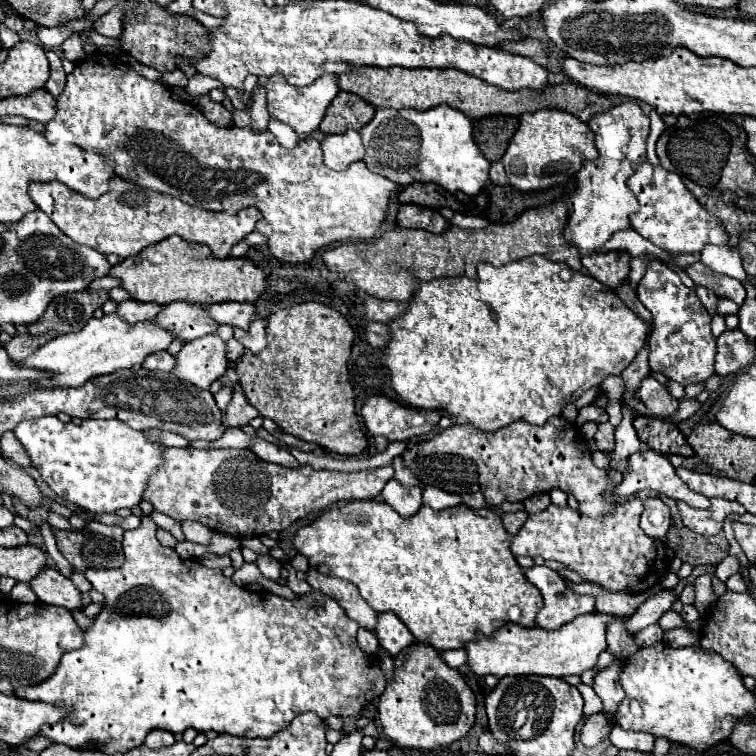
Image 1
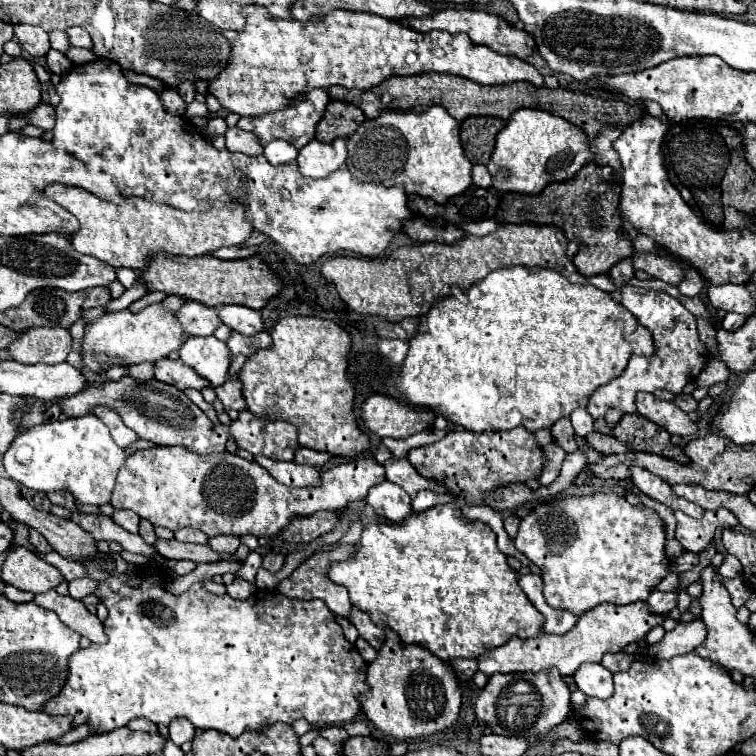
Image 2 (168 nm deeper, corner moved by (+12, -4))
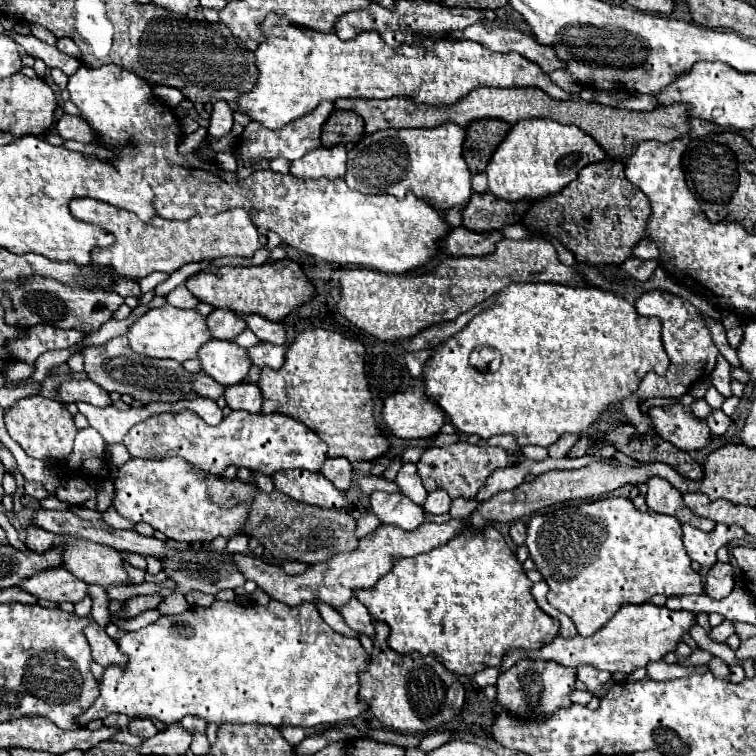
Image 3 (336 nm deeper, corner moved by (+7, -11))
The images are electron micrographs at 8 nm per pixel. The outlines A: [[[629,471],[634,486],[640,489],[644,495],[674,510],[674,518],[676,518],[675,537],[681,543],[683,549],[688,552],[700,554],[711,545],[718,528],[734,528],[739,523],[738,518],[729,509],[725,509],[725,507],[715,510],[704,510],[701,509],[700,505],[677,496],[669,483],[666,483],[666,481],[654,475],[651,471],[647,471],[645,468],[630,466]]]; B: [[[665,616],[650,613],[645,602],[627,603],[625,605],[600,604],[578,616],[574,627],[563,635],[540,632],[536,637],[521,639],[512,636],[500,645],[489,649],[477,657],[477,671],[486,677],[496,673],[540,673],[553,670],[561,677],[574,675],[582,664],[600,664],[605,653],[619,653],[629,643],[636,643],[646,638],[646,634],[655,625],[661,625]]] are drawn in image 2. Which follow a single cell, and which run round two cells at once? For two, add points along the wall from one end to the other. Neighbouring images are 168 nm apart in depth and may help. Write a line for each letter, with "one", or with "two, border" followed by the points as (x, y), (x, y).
A: two, border (674, 510), (681, 510), (694, 518), (701, 517), (705, 510)
B: one

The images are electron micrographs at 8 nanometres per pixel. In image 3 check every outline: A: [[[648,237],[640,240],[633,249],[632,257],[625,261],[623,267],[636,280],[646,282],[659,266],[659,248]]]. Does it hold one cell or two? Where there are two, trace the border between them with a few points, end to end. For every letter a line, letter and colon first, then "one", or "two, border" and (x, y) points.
A: two, border (632, 257), (655, 259), (657, 261)

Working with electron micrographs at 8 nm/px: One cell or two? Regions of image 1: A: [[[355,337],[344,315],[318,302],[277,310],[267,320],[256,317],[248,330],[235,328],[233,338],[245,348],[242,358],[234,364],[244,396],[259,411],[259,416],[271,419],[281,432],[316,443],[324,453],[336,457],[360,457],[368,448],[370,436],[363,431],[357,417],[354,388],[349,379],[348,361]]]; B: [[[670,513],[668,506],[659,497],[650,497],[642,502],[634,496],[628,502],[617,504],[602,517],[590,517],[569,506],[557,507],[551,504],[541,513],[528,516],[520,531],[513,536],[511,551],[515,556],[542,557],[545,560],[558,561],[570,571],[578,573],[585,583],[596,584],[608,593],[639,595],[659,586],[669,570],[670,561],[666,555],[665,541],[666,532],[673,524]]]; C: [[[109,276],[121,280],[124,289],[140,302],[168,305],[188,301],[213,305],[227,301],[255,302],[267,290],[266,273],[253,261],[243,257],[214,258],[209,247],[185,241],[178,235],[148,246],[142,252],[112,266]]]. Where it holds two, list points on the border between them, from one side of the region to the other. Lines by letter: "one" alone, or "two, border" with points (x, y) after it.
A: two, border (265, 320), (267, 344), (257, 352), (245, 350)
B: two, border (643, 502), (639, 526), (649, 536), (659, 538), (664, 542)
C: one

